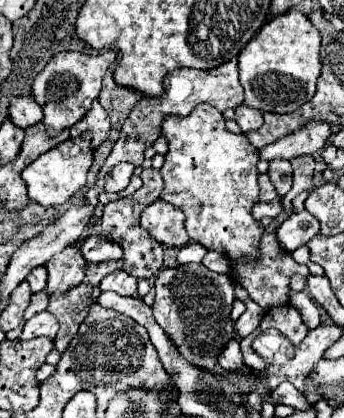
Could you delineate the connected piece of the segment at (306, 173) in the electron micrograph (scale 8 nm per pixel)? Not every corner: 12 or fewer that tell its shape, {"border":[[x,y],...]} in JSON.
{"border":[[299,156],[293,164],[293,185],[283,197],[282,214],[290,215],[292,200],[315,188],[313,156]]}

